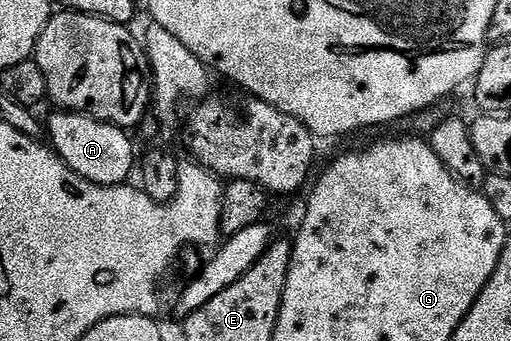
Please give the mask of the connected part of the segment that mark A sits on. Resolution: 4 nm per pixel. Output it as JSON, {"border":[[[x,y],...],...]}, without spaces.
{"border":[[[55,112],[51,119],[46,119],[45,134],[52,150],[58,154],[77,176],[89,180],[98,186],[122,186],[132,177],[137,166],[135,146],[126,129],[108,122],[98,122],[90,114],[82,112]]]}

